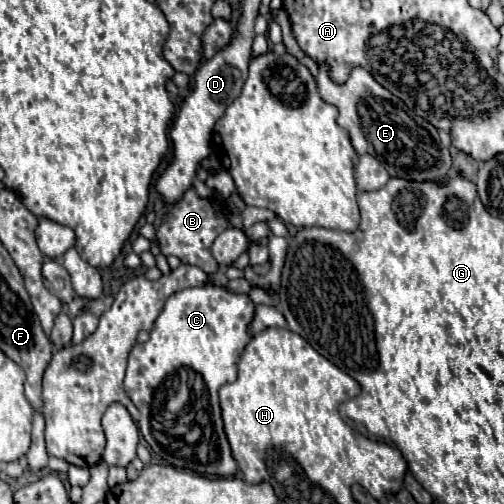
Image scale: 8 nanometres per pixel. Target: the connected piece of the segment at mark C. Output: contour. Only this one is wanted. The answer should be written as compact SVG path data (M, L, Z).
M205 283L201 287L189 287L171 295L165 309L157 317L149 341L139 343L129 353L129 365L125 373L125 393L141 411L139 431L149 443L149 447L165 461L175 467L189 469L205 477L227 477L237 473L237 463L231 455L227 435L223 431L221 407L219 407L219 387L233 383L237 379L237 363L251 341L249 325L255 317L255 303L249 295L237 295L225 287Z

